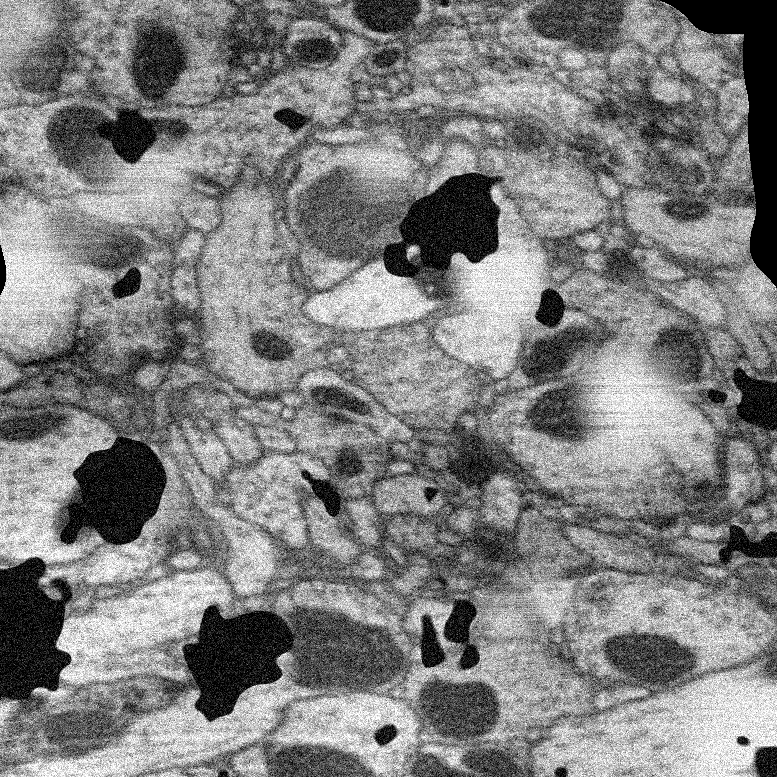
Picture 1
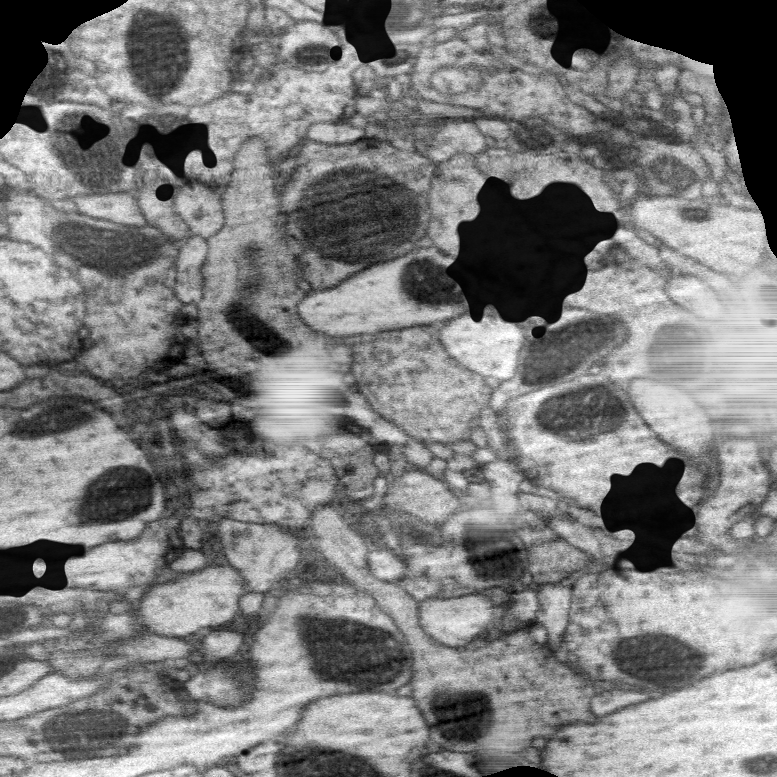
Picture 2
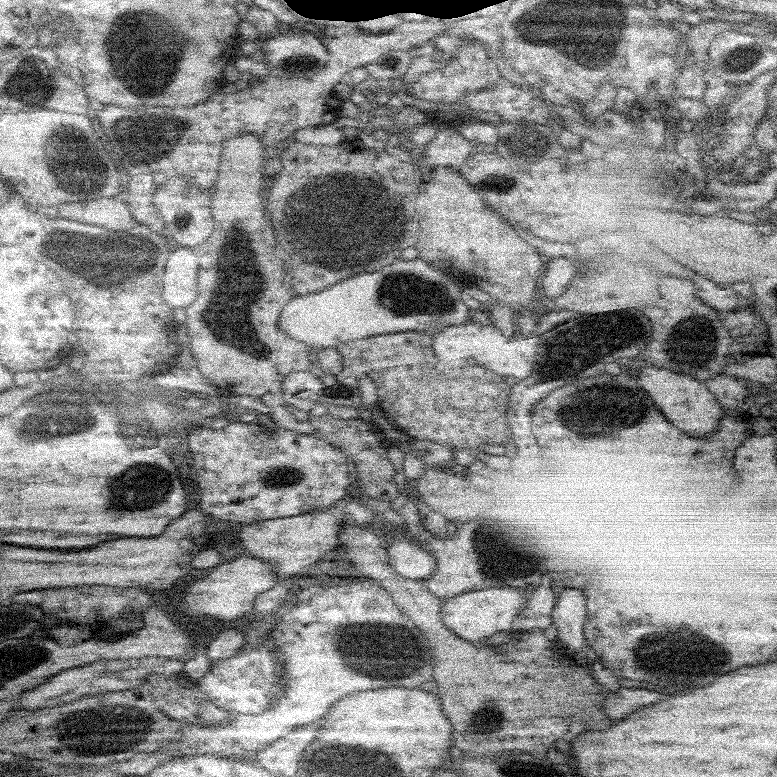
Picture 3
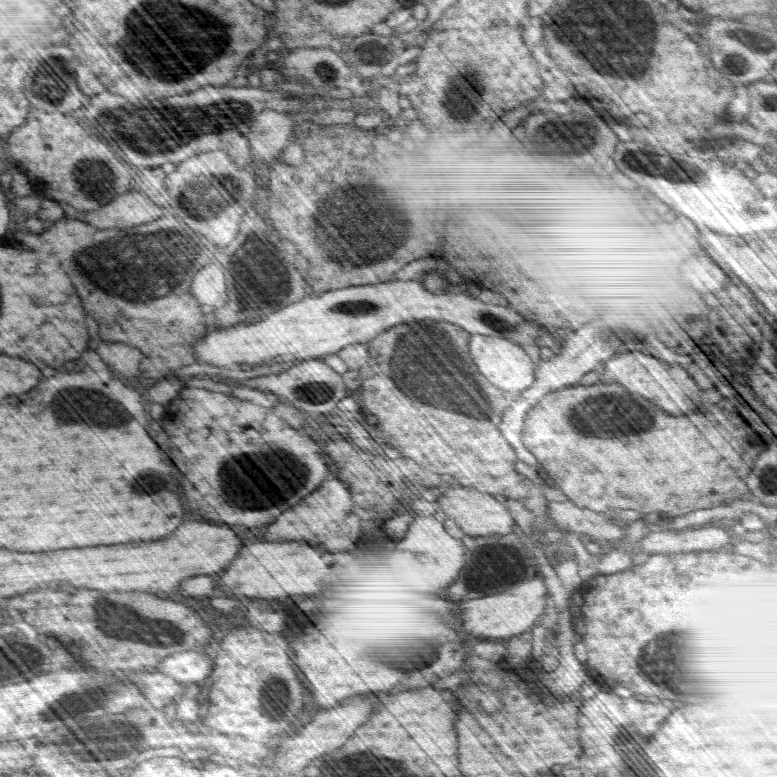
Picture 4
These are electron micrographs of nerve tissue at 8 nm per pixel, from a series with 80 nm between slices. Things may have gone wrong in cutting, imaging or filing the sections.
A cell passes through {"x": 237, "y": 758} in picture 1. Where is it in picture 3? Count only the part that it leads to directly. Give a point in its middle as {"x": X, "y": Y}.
{"x": 282, "y": 757}

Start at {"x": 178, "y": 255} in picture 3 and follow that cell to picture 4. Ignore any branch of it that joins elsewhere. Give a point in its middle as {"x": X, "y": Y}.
{"x": 210, "y": 288}

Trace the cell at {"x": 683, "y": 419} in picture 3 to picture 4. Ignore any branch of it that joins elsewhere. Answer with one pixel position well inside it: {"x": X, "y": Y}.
{"x": 671, "y": 388}

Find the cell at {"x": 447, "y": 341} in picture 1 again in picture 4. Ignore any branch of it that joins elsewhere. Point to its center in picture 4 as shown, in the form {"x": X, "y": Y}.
{"x": 509, "y": 367}

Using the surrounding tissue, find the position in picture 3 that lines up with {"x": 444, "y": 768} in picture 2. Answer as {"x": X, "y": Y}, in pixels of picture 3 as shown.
{"x": 458, "y": 764}

